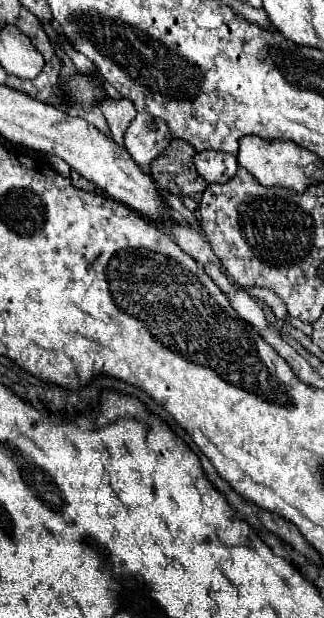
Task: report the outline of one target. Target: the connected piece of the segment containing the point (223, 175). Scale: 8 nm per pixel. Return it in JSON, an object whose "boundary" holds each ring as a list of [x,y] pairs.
{"boundary":[[[201,151],[195,155],[195,167],[197,173],[207,183],[227,183],[231,175],[235,175],[239,163],[235,155],[221,153],[221,151]]]}

